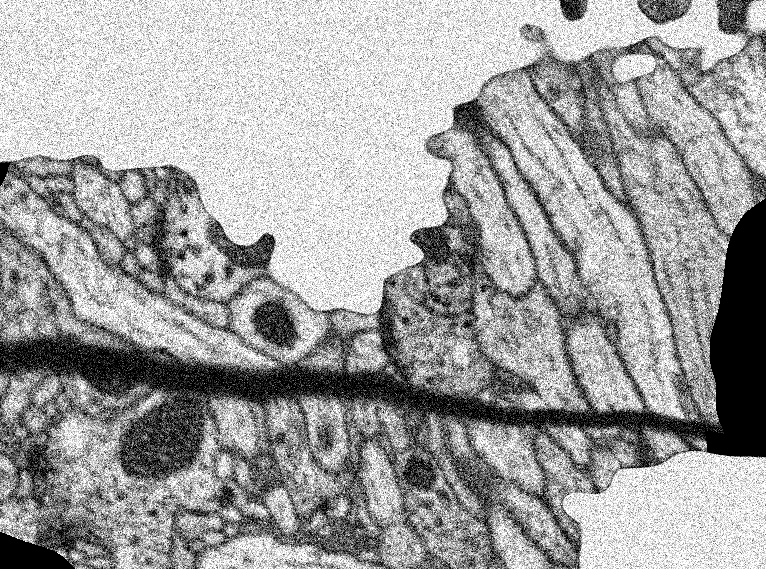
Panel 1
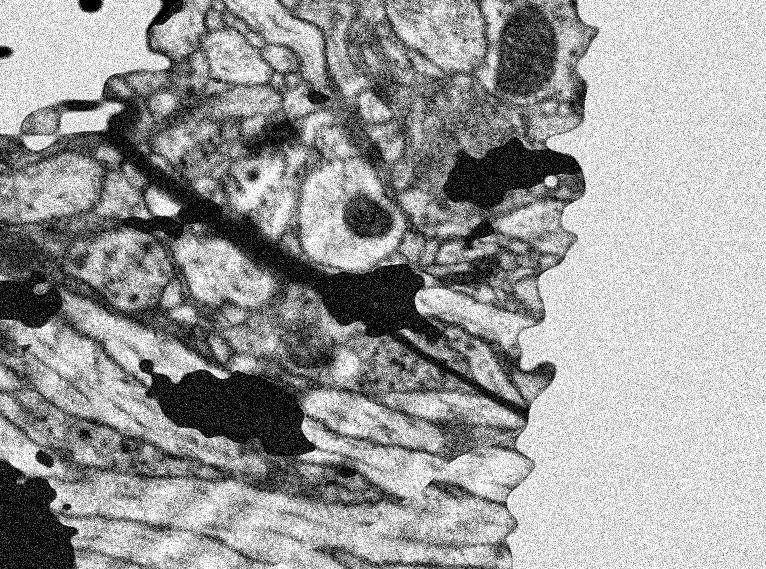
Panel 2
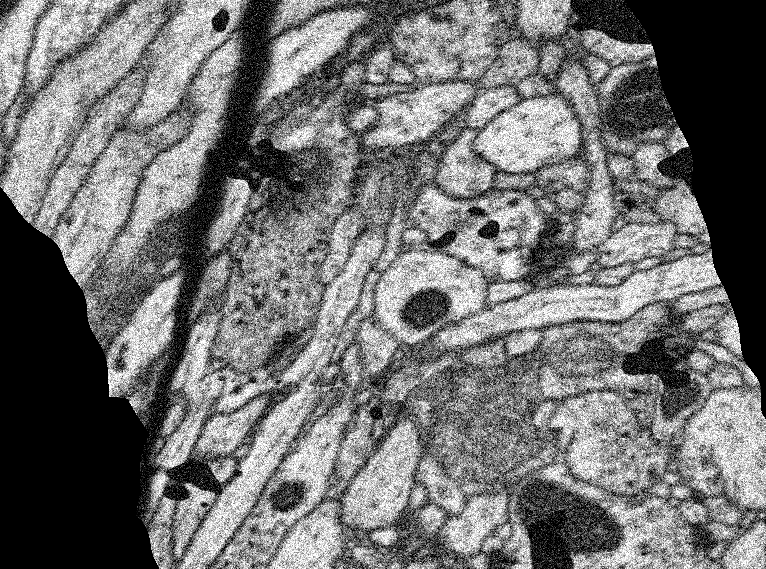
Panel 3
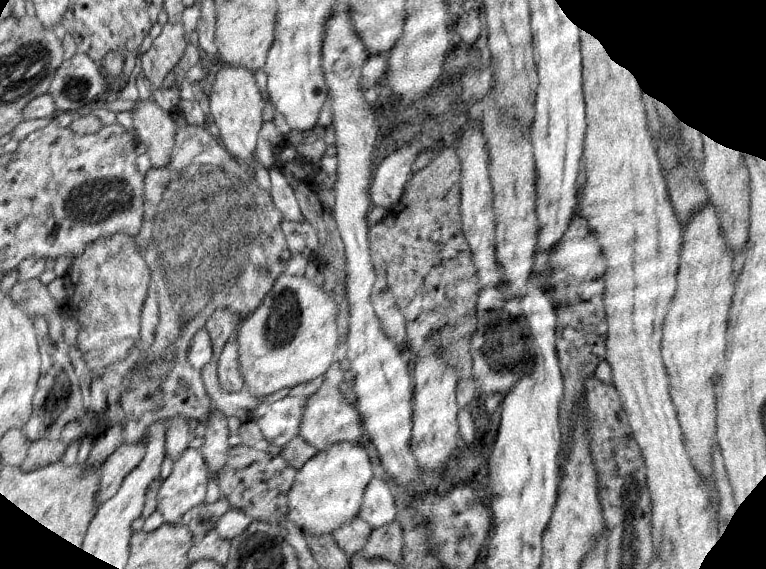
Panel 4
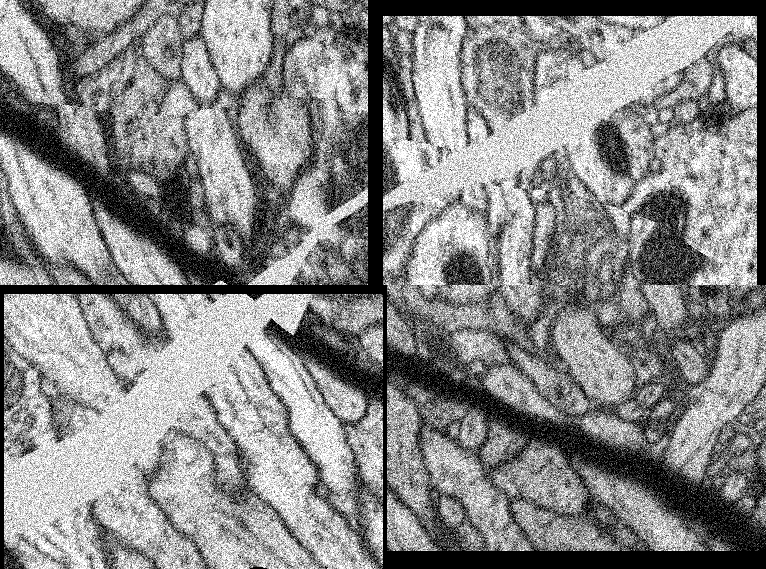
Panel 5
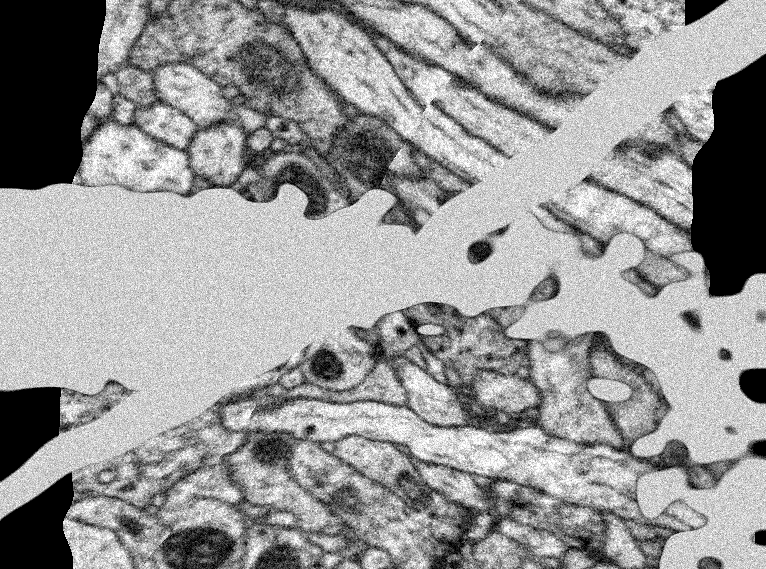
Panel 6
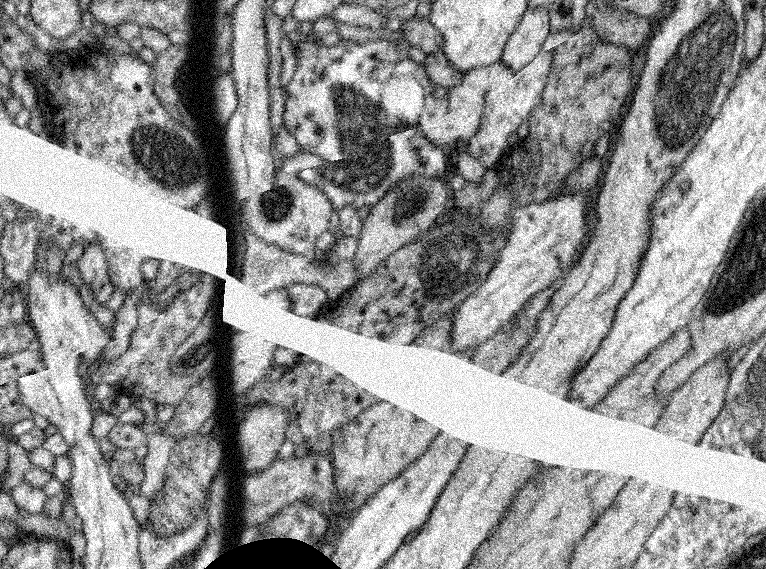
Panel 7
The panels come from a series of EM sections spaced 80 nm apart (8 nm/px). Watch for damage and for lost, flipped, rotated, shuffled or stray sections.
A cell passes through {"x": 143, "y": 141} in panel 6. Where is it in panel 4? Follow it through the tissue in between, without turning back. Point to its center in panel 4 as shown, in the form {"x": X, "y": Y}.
{"x": 326, "y": 494}

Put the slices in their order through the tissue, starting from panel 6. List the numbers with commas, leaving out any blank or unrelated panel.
6, 7, 1, 5, 3, 2, 4

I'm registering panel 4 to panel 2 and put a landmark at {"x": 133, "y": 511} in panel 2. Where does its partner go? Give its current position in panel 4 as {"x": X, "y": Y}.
{"x": 669, "y": 439}

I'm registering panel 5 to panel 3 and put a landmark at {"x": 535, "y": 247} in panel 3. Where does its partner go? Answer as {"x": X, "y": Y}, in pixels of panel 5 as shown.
{"x": 355, "y": 61}

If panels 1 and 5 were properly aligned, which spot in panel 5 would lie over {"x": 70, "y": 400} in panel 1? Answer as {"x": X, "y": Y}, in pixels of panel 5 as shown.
{"x": 654, "y": 131}

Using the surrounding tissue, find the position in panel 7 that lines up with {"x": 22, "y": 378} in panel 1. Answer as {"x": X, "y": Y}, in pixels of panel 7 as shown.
{"x": 154, "y": 11}

